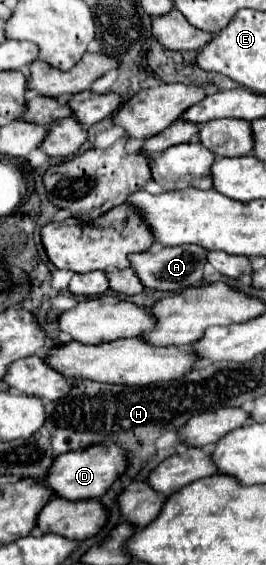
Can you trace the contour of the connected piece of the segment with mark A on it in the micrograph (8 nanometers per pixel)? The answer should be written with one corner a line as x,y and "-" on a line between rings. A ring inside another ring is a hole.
183,244
183,246
165,246
163,250
151,254
151,252
141,252
129,256
131,266
135,268
137,276
145,284
145,288
151,290
183,290
189,286
197,286
203,280
203,266
207,262
207,252
201,246
195,244

